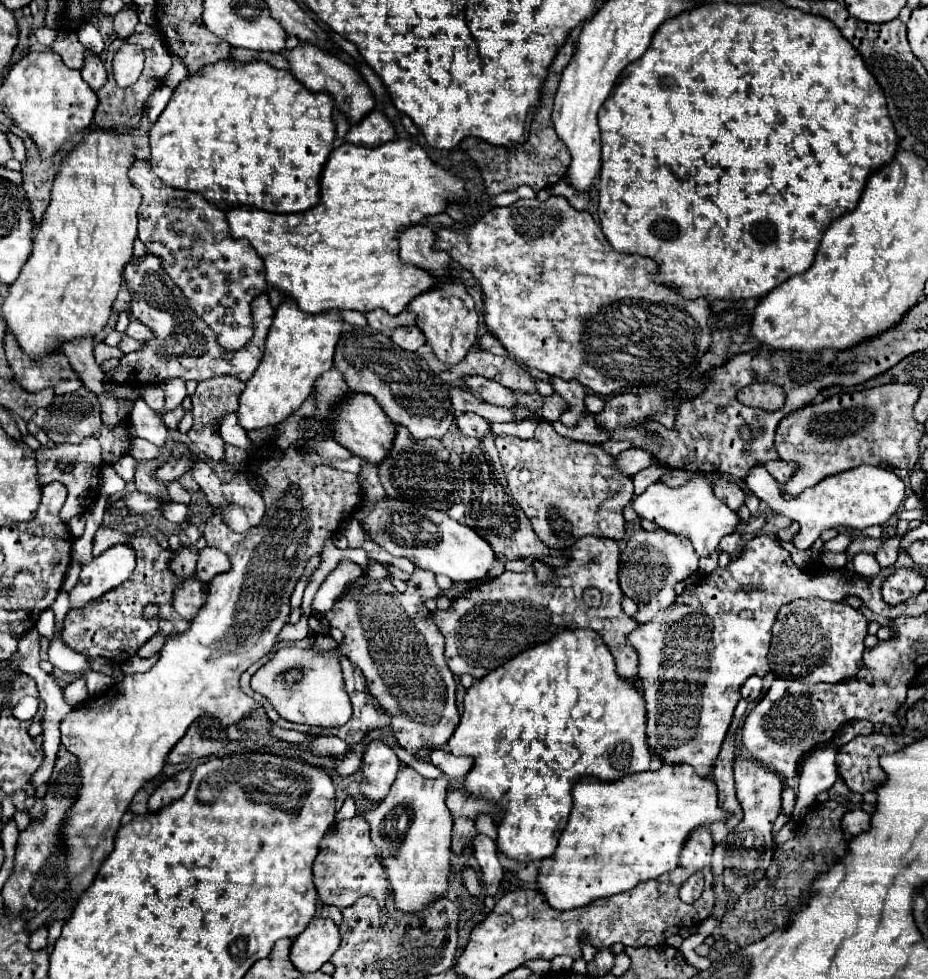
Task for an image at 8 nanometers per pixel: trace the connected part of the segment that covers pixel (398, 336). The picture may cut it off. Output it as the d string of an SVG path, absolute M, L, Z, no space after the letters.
M415 325L395 329L391 339L405 351L417 351L421 345L425 345L425 337L421 335L421 331Z

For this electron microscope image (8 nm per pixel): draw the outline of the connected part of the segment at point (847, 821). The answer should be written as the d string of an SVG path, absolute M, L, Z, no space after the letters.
M851 809L843 815L841 819L841 827L843 827L843 833L849 835L849 837L855 837L857 833L869 829L869 821L871 821L871 815L865 813L863 809Z

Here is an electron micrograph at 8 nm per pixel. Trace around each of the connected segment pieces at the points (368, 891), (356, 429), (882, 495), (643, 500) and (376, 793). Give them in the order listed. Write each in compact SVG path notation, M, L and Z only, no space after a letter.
M355 815L349 821L335 823L335 827L325 835L325 839L321 839L319 853L313 863L313 877L319 899L325 905L335 905L339 909L349 907L361 895L377 895L377 899L385 895L389 883L377 857L377 849L371 843L369 823L363 819L363 815Z
M349 395L333 415L333 439L341 443L345 449L349 449L353 455L379 465L391 451L393 439L395 439L395 423L377 407L377 401L369 395Z
M857 467L853 471L841 471L821 479L815 487L805 489L793 499L783 503L785 513L799 523L799 532L793 539L797 549L809 549L823 529L831 527L857 527L865 529L871 525L885 525L891 515L899 509L905 497L905 483L887 469Z
M695 475L685 485L675 489L669 489L663 483L653 483L643 495L633 501L633 507L639 517L649 519L661 529L673 531L675 535L691 539L699 557L709 557L717 549L721 537L735 533L739 525L739 515L715 497L713 485L707 475Z
M381 739L371 741L363 755L363 767L361 767L363 779L359 789L363 799L373 805L381 803L387 797L389 787L393 785L399 765L401 763L397 755L387 743L383 743Z

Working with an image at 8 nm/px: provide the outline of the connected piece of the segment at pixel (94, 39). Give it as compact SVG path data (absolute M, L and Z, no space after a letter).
M85 25L79 29L79 41L85 45L85 49L89 49L95 57L99 57L105 49L105 43L101 39L101 33L93 27L93 25Z

